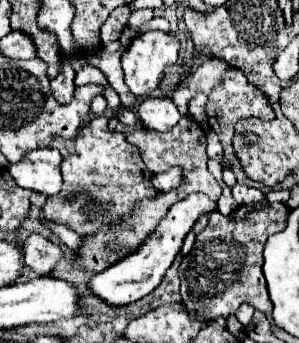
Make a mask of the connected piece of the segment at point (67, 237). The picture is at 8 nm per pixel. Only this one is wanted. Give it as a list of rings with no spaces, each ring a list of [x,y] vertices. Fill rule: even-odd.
[[[42,217],[42,223],[44,223],[44,227],[48,227],[52,233],[56,233],[56,235],[58,235],[58,239],[60,239],[66,247],[70,247],[72,251],[76,251],[76,249],[80,247],[80,237],[78,237],[70,227],[50,223],[50,221],[46,221],[44,217]]]

